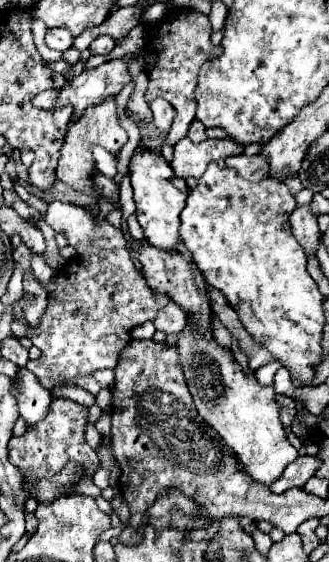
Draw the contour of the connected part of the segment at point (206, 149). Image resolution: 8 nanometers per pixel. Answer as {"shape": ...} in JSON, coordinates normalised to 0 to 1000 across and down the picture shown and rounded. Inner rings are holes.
{"shape":[[[556,246],[532,256],[520,299],[544,317],[611,317],[629,292],[660,288],[678,299],[684,281],[702,274],[733,274],[739,263],[745,260],[708,246],[629,246],[611,256],[587,256],[574,246]]]}

